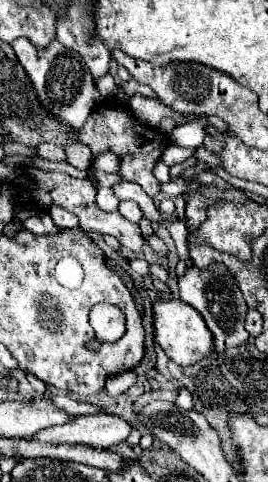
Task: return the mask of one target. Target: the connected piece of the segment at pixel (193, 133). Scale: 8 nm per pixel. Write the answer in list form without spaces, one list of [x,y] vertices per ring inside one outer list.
[[[203,116],[199,120],[175,127],[171,133],[167,134],[167,137],[173,145],[197,148],[203,144],[203,141],[201,141],[201,129],[204,128],[204,124],[213,125],[222,133],[227,132],[227,125],[221,118],[217,116]]]

